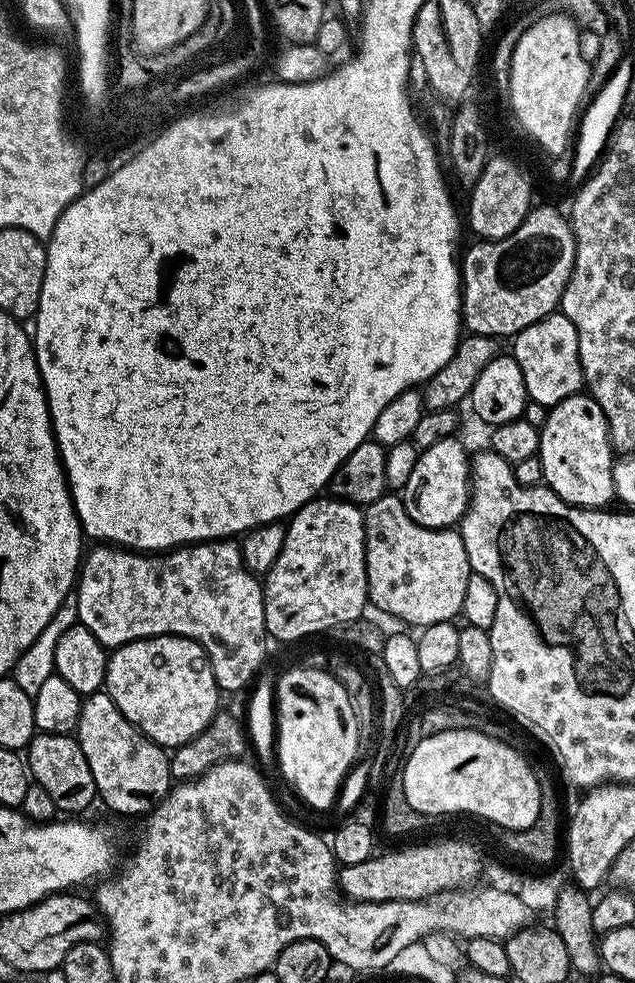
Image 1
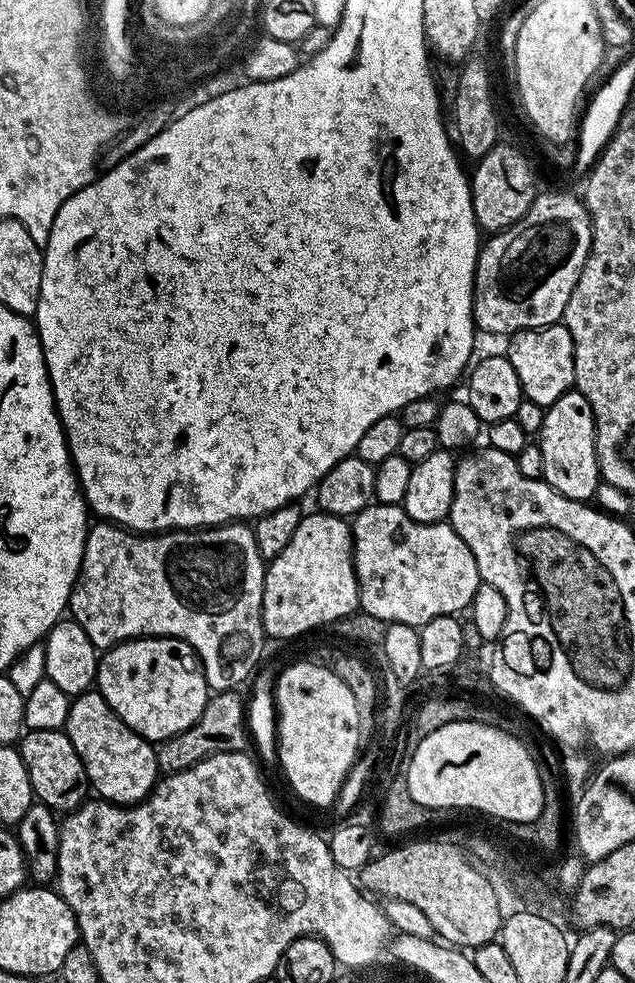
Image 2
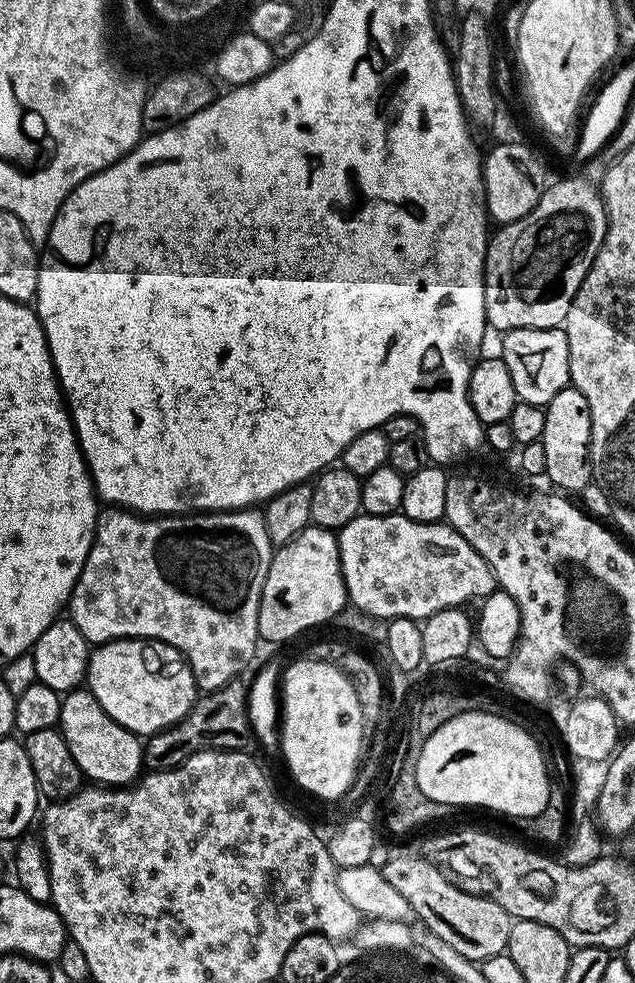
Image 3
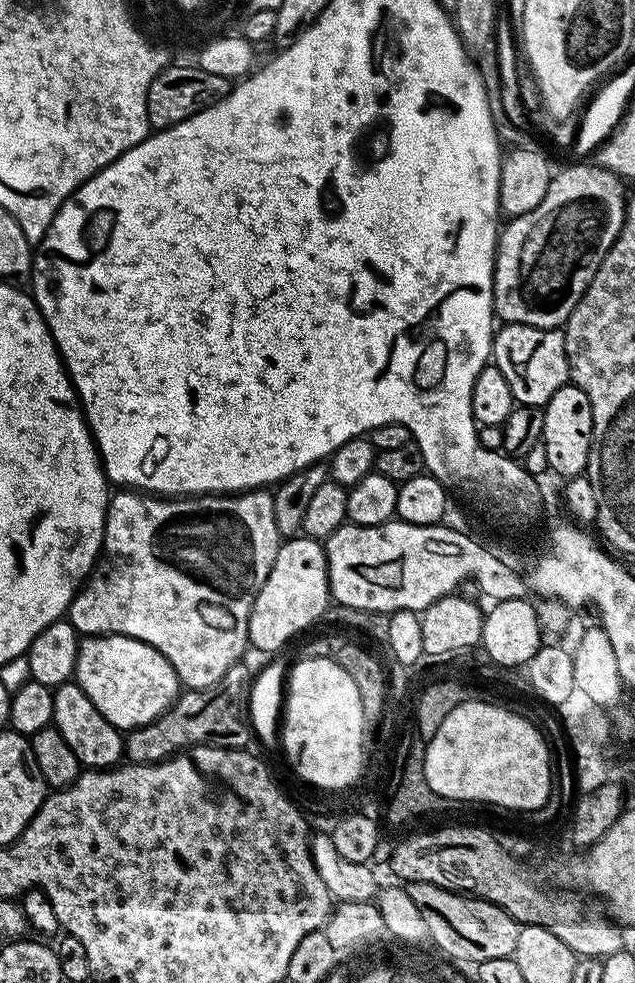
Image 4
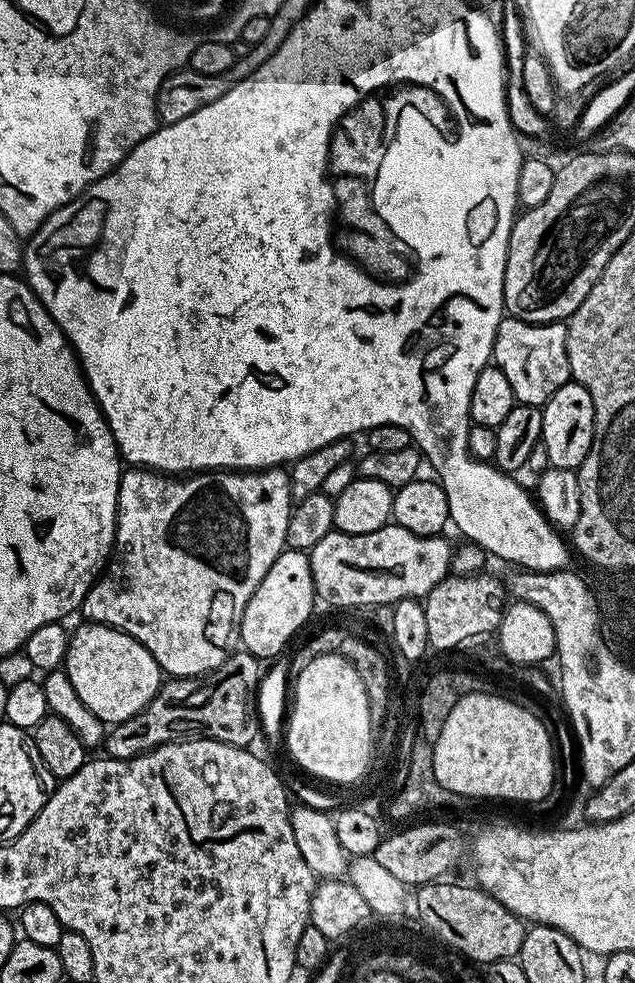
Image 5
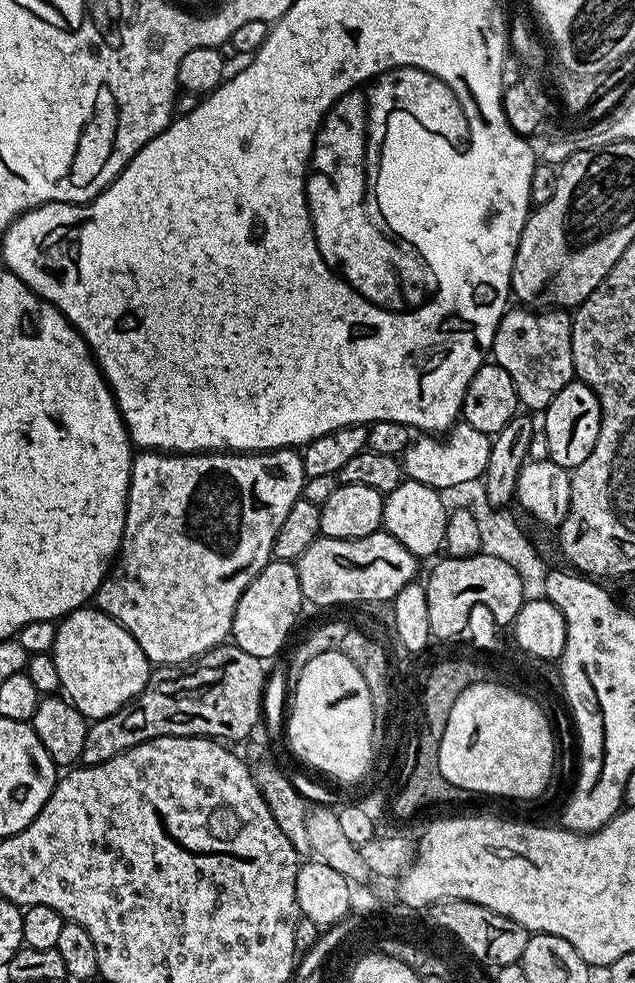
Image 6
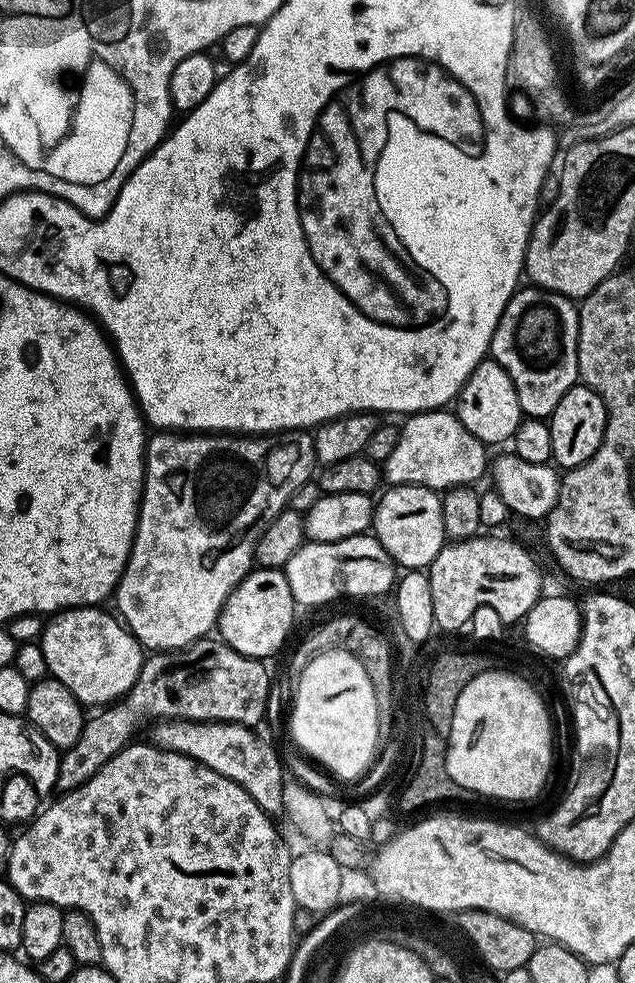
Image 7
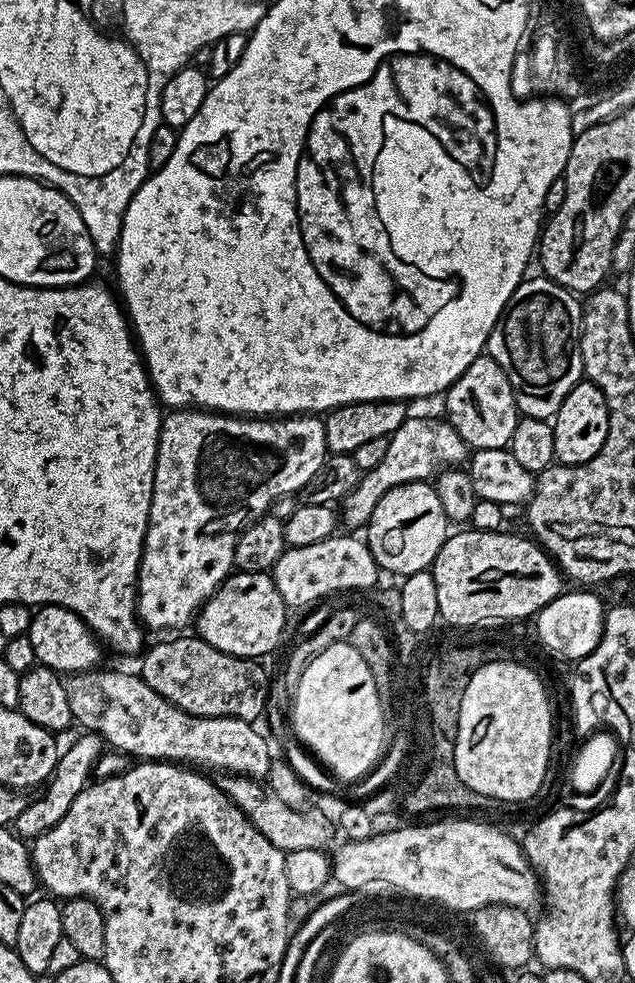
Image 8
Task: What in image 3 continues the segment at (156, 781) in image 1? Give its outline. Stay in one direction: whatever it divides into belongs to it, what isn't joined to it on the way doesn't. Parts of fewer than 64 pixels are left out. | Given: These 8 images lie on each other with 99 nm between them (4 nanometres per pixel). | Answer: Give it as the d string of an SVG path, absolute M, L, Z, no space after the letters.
M87 687L63 693L58 730L66 738L66 746L70 746L70 754L74 754L74 762L78 762L81 773L92 779L89 781L100 786L128 786L141 775L144 768L141 737L114 722L114 718L98 706L98 698L94 698Z

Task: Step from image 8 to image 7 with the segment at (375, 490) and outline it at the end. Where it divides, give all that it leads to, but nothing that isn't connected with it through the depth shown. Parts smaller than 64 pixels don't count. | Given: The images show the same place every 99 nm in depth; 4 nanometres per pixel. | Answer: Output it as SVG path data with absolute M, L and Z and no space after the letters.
M452 410L414 412L405 424L399 425L398 446L390 458L382 462L382 476L389 485L417 484L433 490L447 490L464 485L475 485L475 480L485 479L490 468L489 449L474 438Z

